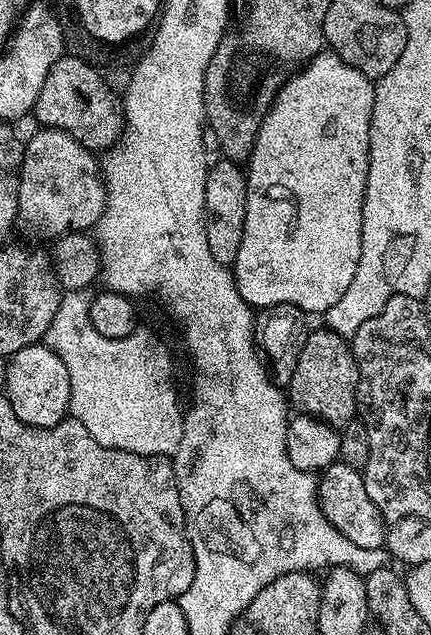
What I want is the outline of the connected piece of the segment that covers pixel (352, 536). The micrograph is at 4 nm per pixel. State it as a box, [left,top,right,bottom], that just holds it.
[317,459,387,551]

